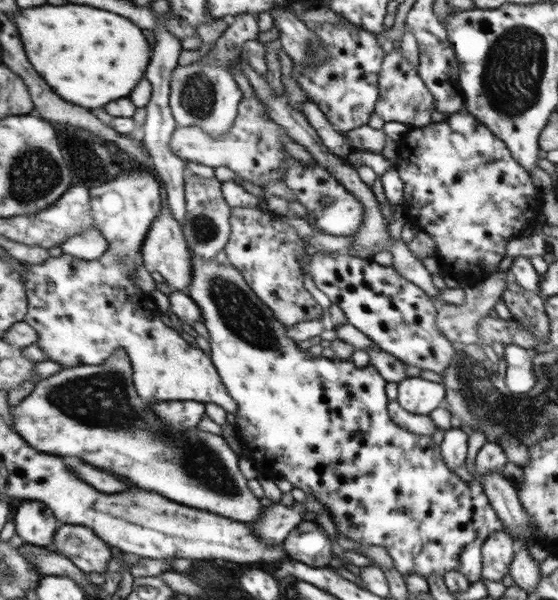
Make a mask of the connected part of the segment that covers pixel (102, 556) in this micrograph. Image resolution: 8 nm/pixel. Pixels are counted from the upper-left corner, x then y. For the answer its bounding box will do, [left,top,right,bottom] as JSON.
[43,523,113,573]

